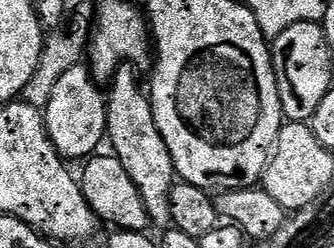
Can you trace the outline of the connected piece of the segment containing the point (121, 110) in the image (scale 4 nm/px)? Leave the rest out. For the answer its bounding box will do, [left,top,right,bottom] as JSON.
[107,66,175,225]

